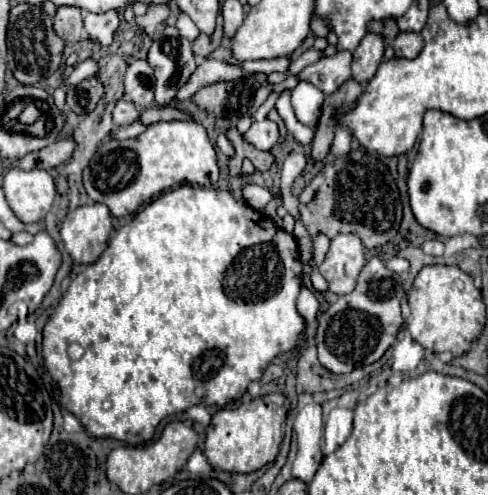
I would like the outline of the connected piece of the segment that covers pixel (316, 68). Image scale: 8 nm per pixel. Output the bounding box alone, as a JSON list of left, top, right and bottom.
[296,52,350,94]

